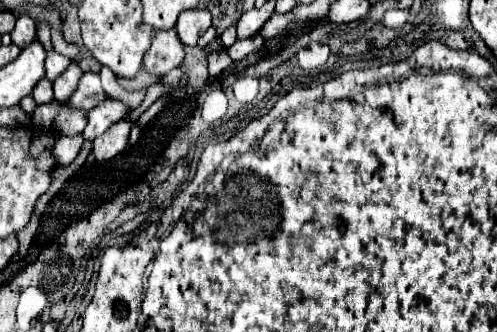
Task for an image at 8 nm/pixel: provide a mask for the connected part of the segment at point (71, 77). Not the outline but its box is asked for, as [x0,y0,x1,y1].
[52,63,82,101]

